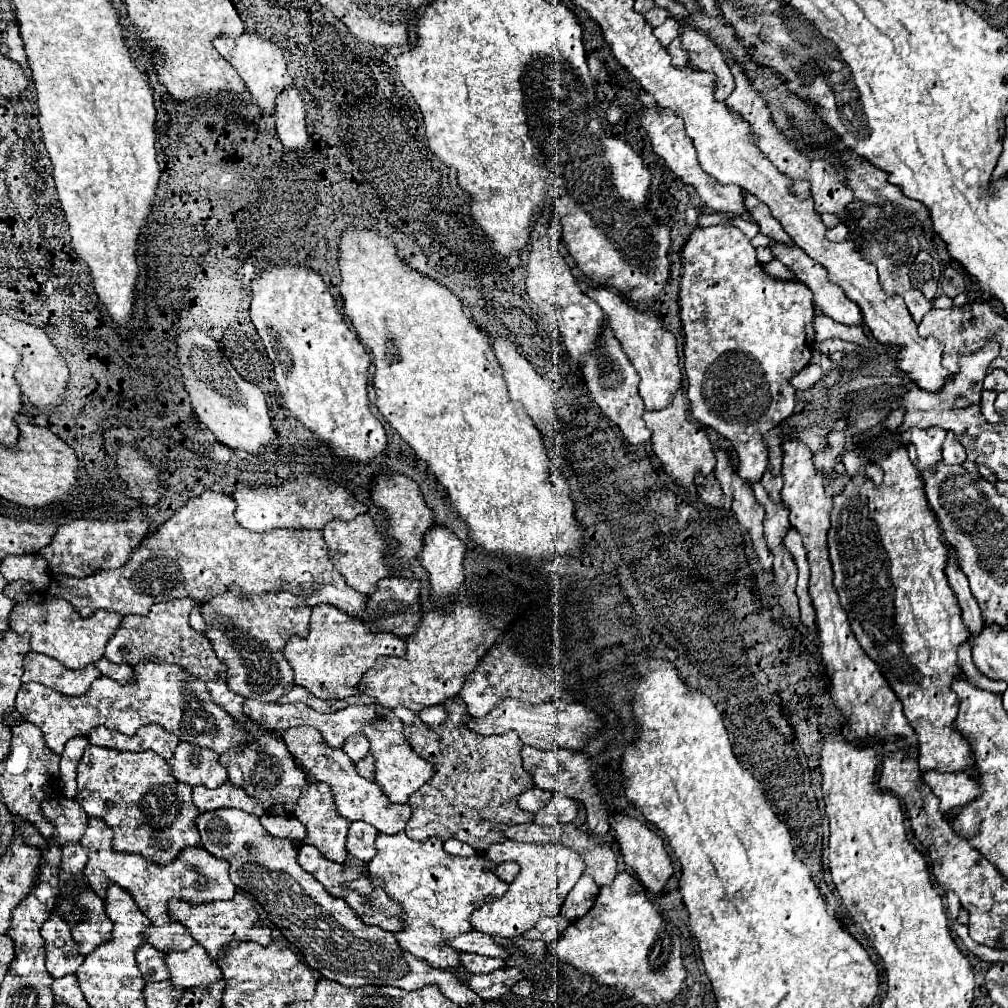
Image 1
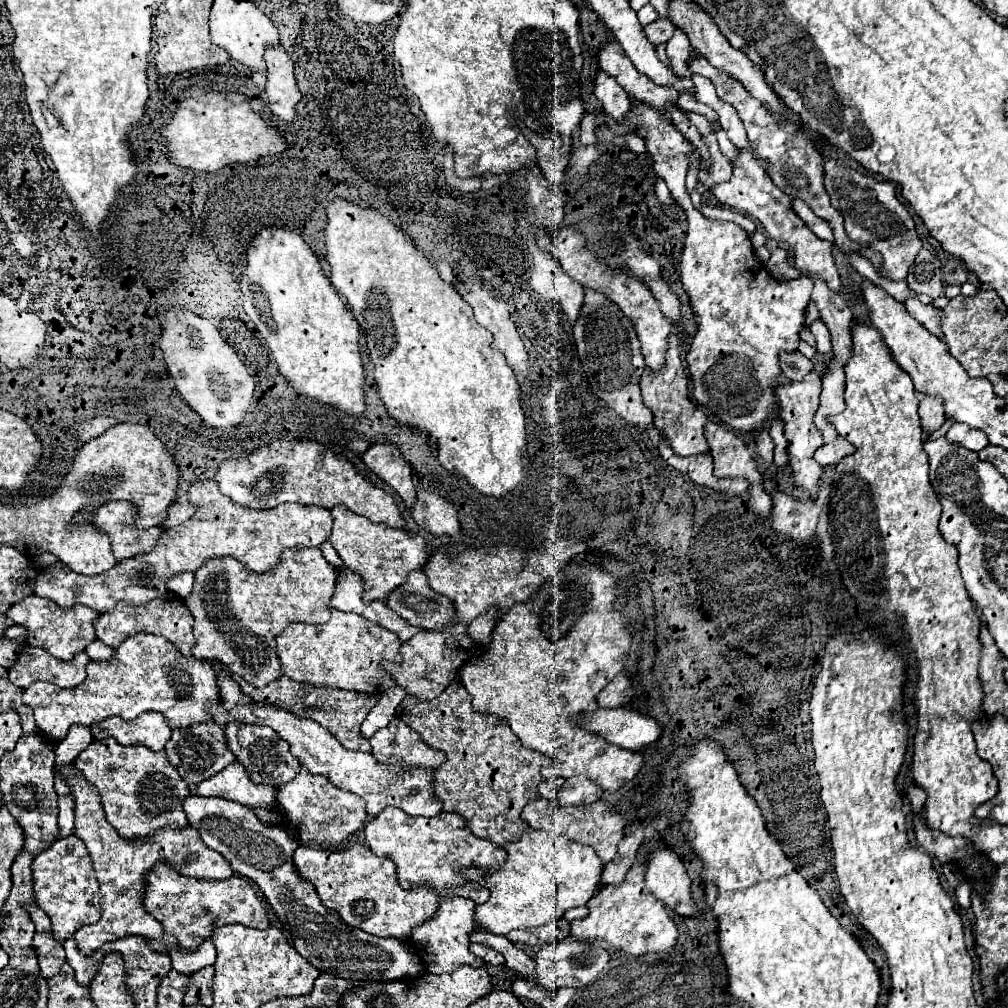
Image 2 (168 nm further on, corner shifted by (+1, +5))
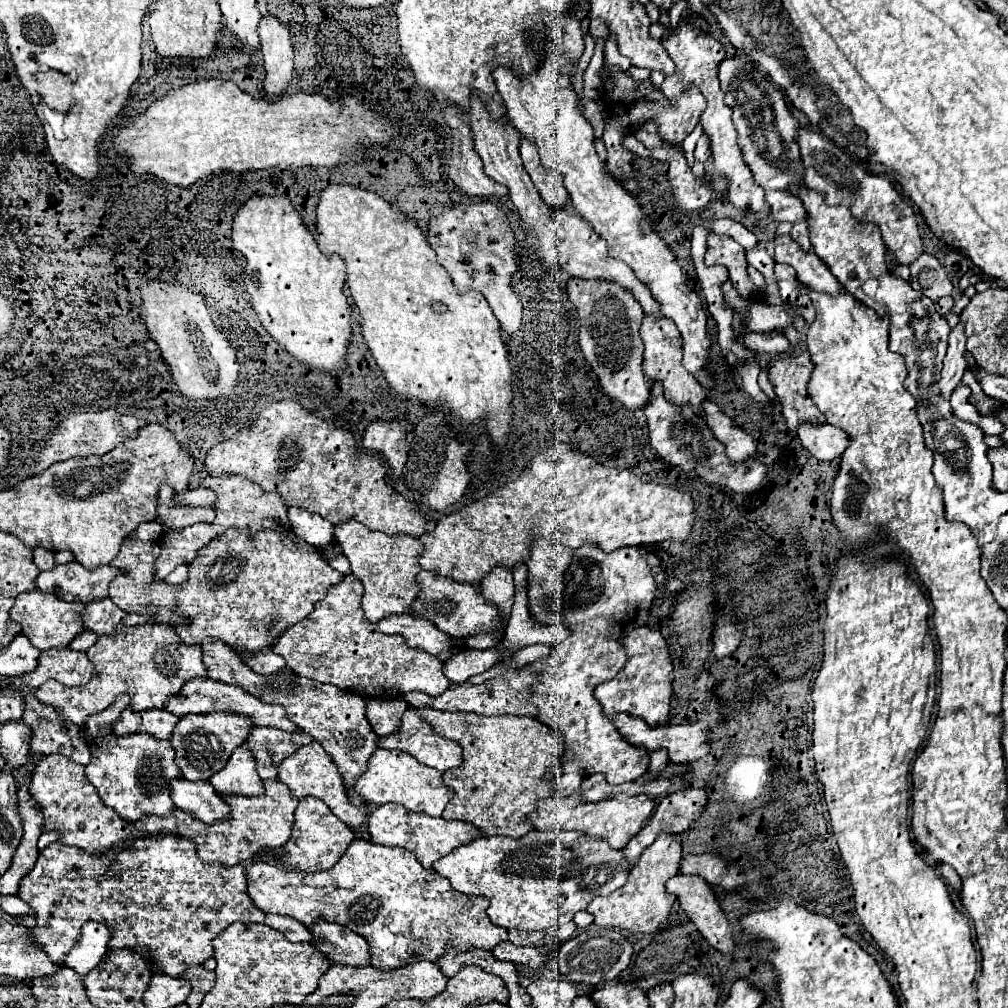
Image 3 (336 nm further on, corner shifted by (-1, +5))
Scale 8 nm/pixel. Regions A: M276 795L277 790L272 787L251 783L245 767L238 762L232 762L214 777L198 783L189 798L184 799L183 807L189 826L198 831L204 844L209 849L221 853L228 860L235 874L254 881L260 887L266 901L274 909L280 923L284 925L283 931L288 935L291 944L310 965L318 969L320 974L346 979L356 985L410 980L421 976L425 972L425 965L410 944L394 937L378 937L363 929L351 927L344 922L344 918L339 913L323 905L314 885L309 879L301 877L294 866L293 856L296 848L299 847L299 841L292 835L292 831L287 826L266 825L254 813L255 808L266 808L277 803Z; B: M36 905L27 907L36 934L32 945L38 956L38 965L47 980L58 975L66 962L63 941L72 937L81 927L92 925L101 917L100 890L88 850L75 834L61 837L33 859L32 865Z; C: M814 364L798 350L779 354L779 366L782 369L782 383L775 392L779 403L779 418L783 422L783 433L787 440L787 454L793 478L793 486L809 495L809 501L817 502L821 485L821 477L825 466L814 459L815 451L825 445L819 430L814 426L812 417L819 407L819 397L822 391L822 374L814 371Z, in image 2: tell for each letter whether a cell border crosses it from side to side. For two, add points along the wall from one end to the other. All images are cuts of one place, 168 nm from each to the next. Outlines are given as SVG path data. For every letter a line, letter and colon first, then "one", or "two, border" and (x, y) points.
A: two, border (193, 793), (235, 800), (252, 809)
B: two, border (35, 905), (49, 918), (52, 934), (62, 942)
C: two, border (813, 370), (809, 371), (798, 381), (784, 381)

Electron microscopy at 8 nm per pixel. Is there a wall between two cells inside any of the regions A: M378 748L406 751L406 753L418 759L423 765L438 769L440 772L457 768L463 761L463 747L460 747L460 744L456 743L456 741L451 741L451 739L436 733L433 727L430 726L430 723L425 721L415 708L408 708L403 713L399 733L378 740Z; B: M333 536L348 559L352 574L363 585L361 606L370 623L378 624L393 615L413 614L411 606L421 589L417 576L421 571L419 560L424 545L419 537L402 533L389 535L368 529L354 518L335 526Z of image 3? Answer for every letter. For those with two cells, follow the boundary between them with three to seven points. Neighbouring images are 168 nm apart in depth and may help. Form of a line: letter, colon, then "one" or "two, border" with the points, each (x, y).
A: one
B: one

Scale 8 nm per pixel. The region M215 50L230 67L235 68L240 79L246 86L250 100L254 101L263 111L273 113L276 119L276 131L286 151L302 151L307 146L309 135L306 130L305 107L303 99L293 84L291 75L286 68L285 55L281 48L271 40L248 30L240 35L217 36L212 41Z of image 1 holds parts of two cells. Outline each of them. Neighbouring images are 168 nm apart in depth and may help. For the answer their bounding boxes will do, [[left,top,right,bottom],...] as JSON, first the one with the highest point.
[[212,27,294,113],[275,86,307,151]]

